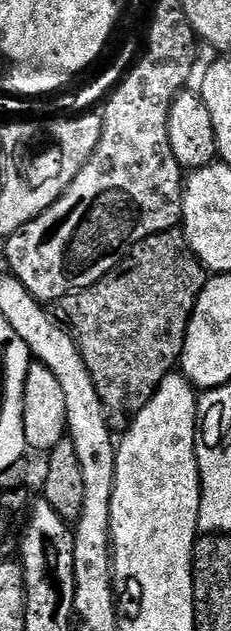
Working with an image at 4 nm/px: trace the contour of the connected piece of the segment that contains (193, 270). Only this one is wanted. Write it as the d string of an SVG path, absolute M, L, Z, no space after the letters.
M173 228L136 245L111 276L102 277L88 289L71 293L58 301L58 316L81 351L104 409L113 414L116 430L126 430L131 420L147 406L149 399L153 399L161 382L180 364L189 319L208 276L208 270L189 247L187 236L178 228Z

